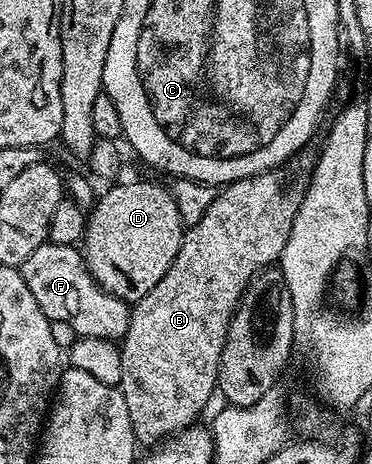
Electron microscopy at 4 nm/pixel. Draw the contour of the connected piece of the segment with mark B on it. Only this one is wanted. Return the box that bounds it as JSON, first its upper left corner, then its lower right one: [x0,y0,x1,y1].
[120,170,299,445]

